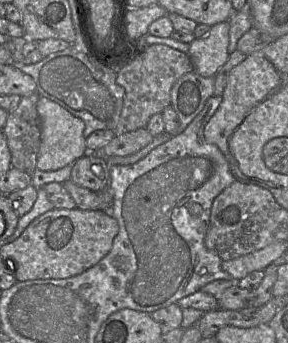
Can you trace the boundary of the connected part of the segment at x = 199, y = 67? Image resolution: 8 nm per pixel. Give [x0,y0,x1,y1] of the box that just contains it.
[187,21,229,77]

